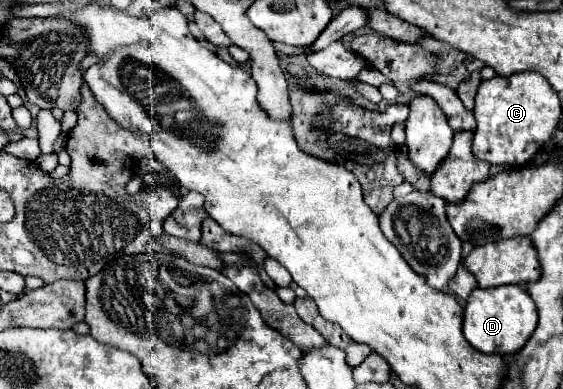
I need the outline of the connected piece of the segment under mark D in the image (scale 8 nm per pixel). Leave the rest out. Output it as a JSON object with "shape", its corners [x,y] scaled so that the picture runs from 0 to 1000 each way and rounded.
{"shape":[[[927,735],[845,740],[824,792],[824,869],[860,910],[909,915],[931,895],[956,828],[952,787]]]}

